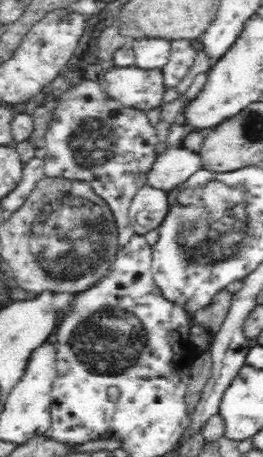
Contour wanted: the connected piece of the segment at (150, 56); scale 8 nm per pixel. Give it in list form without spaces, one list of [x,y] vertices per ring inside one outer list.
[[[142,38],[136,39],[131,49],[138,68],[161,69],[168,60],[171,45],[170,41],[162,38]]]

